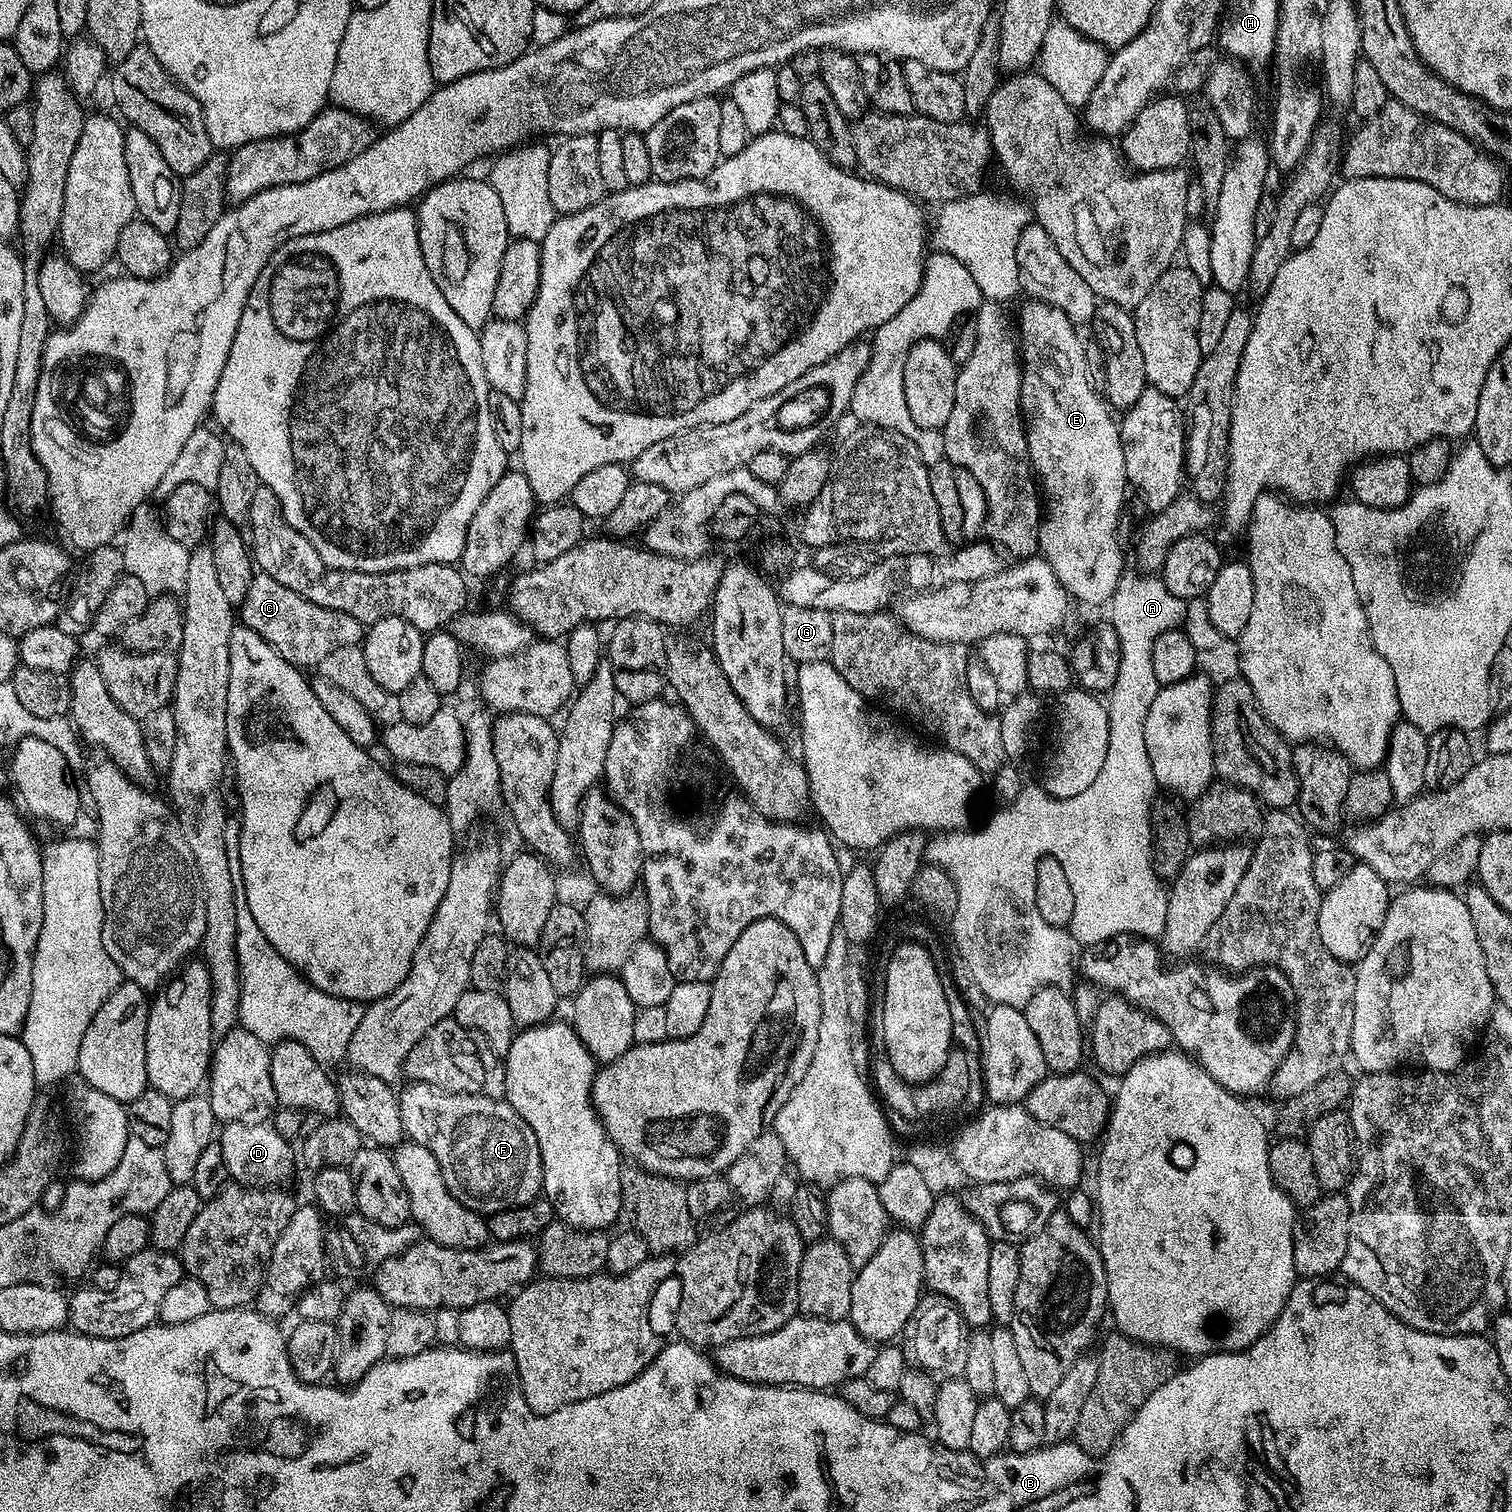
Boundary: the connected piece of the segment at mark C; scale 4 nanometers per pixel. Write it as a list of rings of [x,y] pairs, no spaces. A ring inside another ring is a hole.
[[[261,571],[253,575],[244,603],[239,605],[238,620],[243,627],[254,630],[254,634],[274,646],[286,662],[301,670],[315,669],[322,658],[327,658],[341,646],[360,644],[366,631],[358,618],[350,618],[350,614],[342,614],[338,610],[326,610],[326,606],[314,606],[314,602],[302,598],[302,594],[286,590],[282,582],[274,582],[270,574]]]

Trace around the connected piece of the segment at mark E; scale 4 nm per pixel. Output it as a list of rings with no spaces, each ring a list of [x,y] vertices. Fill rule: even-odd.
[[[1028,302],[1028,305],[1021,310],[1020,318],[1018,316],[1019,352],[1022,357],[1020,411],[1023,413],[1024,429],[1028,437],[1028,460],[1032,463],[1033,473],[1038,477],[1039,487],[1045,494],[1044,509],[1036,543],[1039,553],[1054,570],[1055,576],[1062,582],[1063,588],[1067,590],[1069,597],[1072,597],[1077,603],[1080,601],[1090,606],[1102,605],[1103,607],[1110,602],[1115,594],[1119,580],[1126,568],[1122,558],[1122,548],[1120,546],[1122,544],[1117,531],[1124,512],[1128,479],[1124,469],[1122,442],[1120,441],[1120,430],[1117,421],[1114,419],[1103,395],[1091,386],[1090,378],[1087,376],[1086,350],[1084,349],[1086,340],[1085,337],[1080,337],[1076,332],[1079,332],[1077,325],[1073,324],[1070,318],[1066,318],[1066,314],[1062,314],[1062,310],[1050,308],[1048,305],[1039,302]]]

